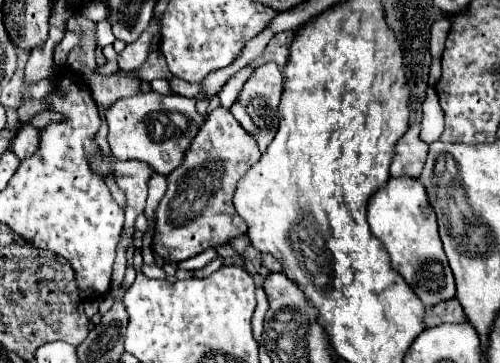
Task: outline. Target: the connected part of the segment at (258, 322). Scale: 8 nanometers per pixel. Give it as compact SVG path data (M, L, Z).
M257 287L257 309L255 309L255 315L253 315L253 335L255 335L255 339L261 341L261 343L263 343L261 331L263 331L265 311L267 311L267 297L265 297L263 287Z

